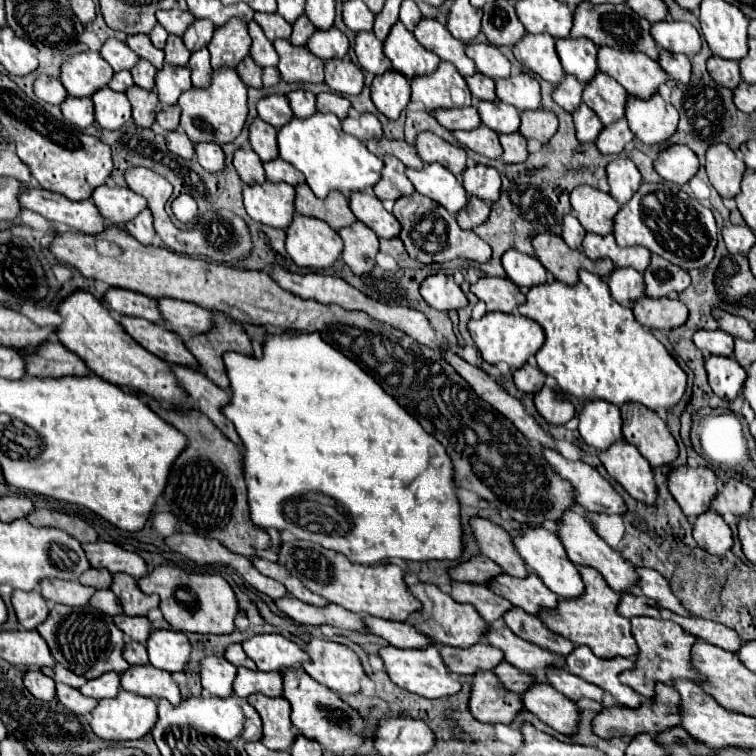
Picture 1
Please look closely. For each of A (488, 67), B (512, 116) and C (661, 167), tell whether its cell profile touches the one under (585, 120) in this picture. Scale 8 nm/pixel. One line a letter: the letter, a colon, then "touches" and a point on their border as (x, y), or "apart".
A: apart
B: apart
C: apart

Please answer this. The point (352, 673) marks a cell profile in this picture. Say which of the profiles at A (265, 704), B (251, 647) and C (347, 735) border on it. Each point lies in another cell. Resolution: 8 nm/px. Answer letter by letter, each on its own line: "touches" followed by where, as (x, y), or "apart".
A: apart
B: touches (307, 655)
C: touches (318, 681)

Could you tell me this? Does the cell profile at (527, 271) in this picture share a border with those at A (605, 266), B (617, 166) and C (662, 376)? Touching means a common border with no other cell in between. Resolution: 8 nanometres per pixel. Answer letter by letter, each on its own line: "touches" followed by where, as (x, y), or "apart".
A: touches (540, 261)
B: apart
C: touches (535, 285)

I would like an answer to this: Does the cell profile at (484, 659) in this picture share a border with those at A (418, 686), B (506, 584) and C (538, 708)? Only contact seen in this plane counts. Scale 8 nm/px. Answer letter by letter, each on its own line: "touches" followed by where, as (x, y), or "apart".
A: touches (443, 659)
B: apart
C: apart

